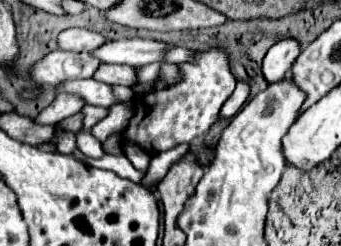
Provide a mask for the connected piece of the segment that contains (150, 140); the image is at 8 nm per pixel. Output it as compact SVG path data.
M222 46L194 50L194 58L190 62L178 64L178 70L180 70L178 82L136 96L132 100L134 116L130 118L128 126L118 134L108 136L106 142L102 142L102 150L106 154L124 156L126 154L124 146L136 144L146 154L154 156L178 144L190 142L196 136L204 136L210 130L210 126L220 118L220 108L230 98L236 86L236 78L230 72L230 54Z

